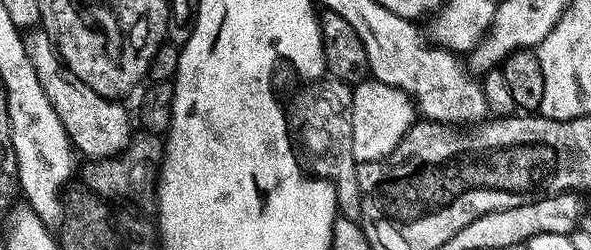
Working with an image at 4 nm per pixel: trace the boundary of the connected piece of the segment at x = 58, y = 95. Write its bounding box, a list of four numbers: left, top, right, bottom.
[25,28,132,163]

